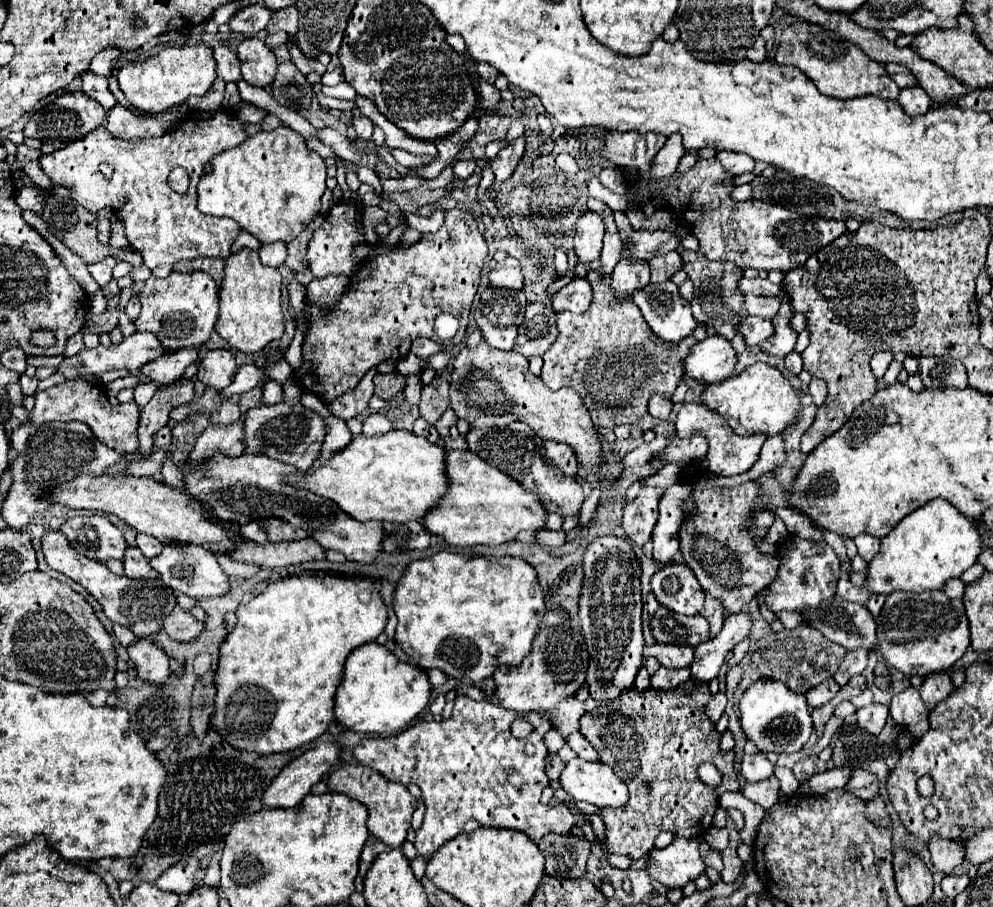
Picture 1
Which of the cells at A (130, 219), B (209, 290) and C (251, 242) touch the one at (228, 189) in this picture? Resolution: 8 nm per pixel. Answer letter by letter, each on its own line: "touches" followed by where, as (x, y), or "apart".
A: touches (198, 182)
B: apart
C: touches (253, 235)

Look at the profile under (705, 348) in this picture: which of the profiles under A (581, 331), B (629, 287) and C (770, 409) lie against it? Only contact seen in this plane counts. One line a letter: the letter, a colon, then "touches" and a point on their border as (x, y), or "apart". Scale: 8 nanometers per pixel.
A: touches (684, 359)
B: apart
C: touches (716, 382)

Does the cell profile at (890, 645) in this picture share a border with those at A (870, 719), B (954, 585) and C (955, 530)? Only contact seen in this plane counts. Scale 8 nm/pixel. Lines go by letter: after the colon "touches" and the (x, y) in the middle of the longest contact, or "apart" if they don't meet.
A: apart
B: touches (948, 596)
C: touches (913, 591)

